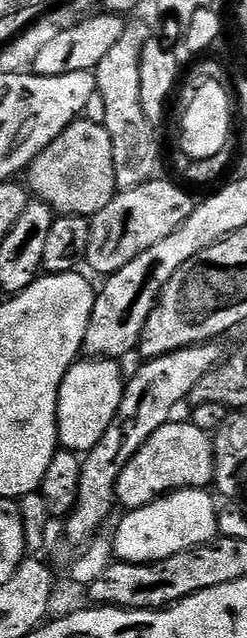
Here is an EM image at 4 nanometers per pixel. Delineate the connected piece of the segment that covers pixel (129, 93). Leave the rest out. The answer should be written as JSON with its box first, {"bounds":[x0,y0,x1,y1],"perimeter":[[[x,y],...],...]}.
{"bounds":[94,23,159,192],"perimeter":[[[128,23],[121,38],[117,38],[116,44],[109,49],[109,54],[105,54],[105,58],[101,58],[94,71],[97,95],[105,98],[103,127],[109,130],[109,138],[113,142],[115,186],[120,192],[133,190],[152,179],[159,164],[156,129],[145,118],[145,110],[141,106],[141,54],[152,36],[153,32],[145,25]]]}

